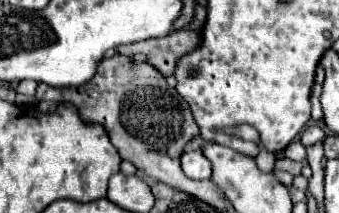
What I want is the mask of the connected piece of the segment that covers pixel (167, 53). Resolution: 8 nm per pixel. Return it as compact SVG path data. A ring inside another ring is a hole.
M174 30L172 34L164 38L152 38L152 40L142 40L126 46L118 46L116 52L124 56L134 56L136 52L146 54L146 60L152 66L158 66L162 74L166 77L168 85L174 88L177 84L174 74L176 64L182 56L188 52L194 52L196 46L200 46L200 32L194 30Z

